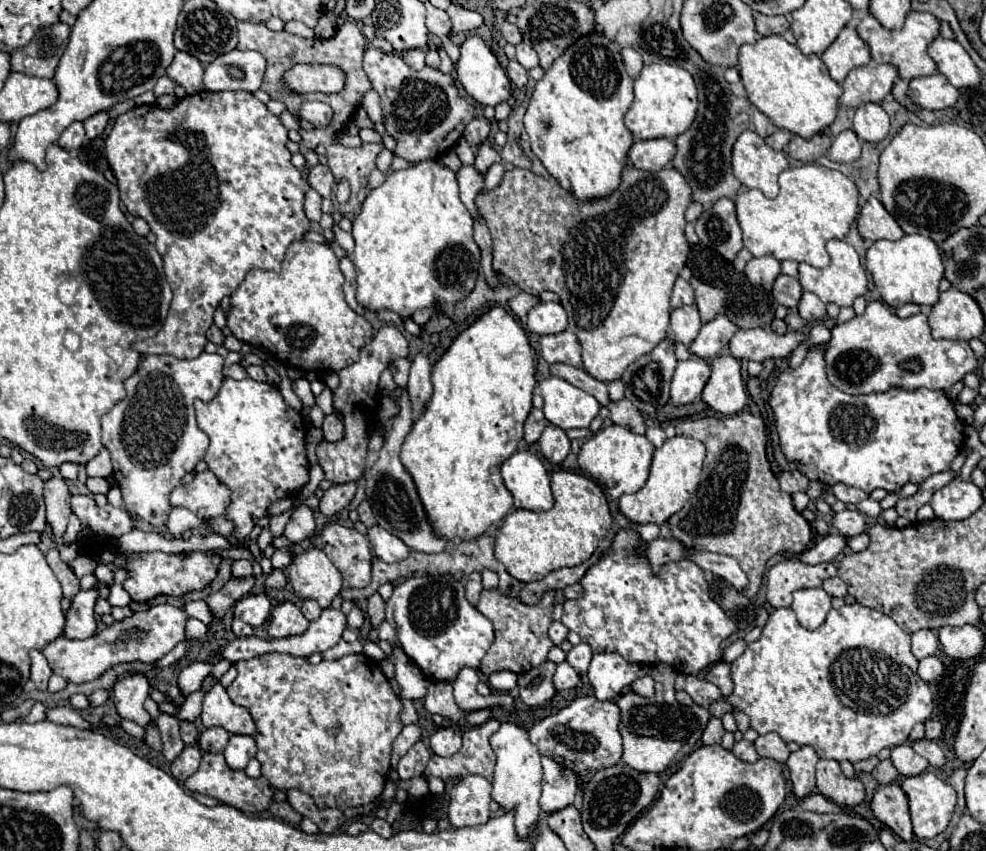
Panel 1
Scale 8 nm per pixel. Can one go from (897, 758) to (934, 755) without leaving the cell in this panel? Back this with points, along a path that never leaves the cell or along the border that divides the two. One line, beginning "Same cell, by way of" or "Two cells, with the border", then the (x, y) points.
Two cells, with the border (911, 743), (912, 748), (920, 756), (923, 756), (924, 758), (926, 758), (926, 760), (928, 760), (931, 769)

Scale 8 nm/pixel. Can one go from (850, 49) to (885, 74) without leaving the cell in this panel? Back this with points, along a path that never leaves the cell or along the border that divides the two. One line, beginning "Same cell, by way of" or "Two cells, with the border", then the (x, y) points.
Two cells, with the border (841, 83), (846, 79), (846, 76), (850, 73), (850, 70), (853, 70), (854, 68), (860, 66), (866, 66), (866, 64), (872, 62)

